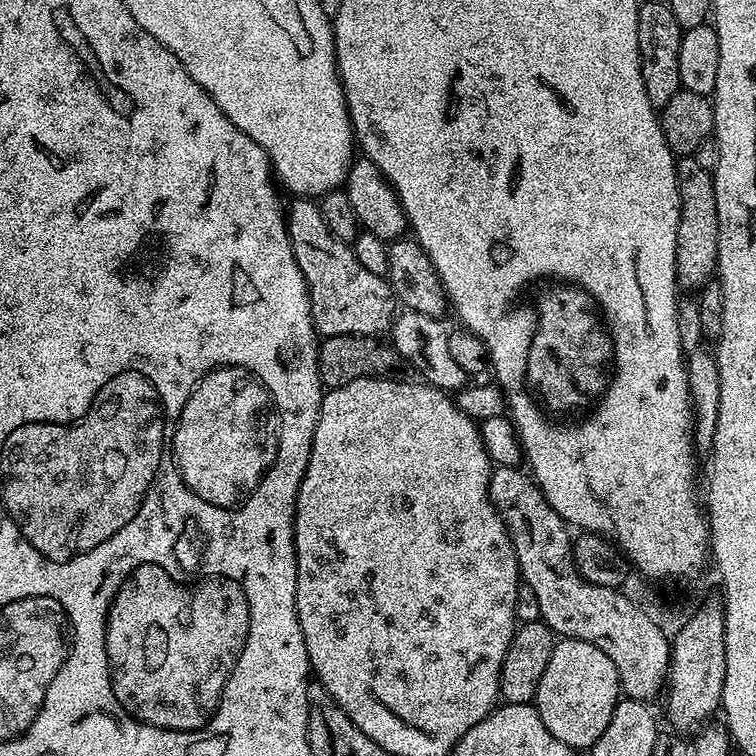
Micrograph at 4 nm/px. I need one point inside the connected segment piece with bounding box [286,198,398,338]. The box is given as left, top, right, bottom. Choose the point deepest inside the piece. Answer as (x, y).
(345, 299)

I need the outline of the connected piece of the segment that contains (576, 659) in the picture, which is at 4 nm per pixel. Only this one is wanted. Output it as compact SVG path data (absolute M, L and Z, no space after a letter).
M557 639L550 654L550 663L538 682L535 698L536 709L550 734L566 747L579 750L591 749L594 742L610 726L610 714L622 698L618 670L598 646L585 640Z

